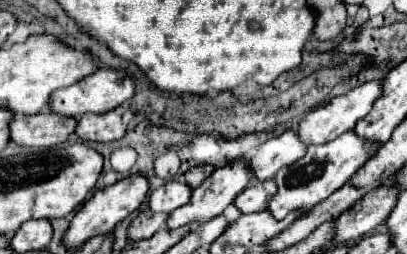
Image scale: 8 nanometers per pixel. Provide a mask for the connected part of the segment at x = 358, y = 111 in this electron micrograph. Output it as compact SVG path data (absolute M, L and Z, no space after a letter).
M380 80L366 82L366 84L362 84L362 86L346 92L346 94L340 94L340 96L332 98L332 100L330 100L328 104L324 104L322 108L312 110L312 112L300 122L300 126L298 126L298 136L300 136L300 140L302 140L306 146L318 146L318 144L326 144L326 142L334 140L334 138L338 138L340 134L344 134L344 132L348 132L348 130L354 130L356 122L362 120L362 118L370 112L370 108L372 108L372 104L374 104L376 98L380 98Z

